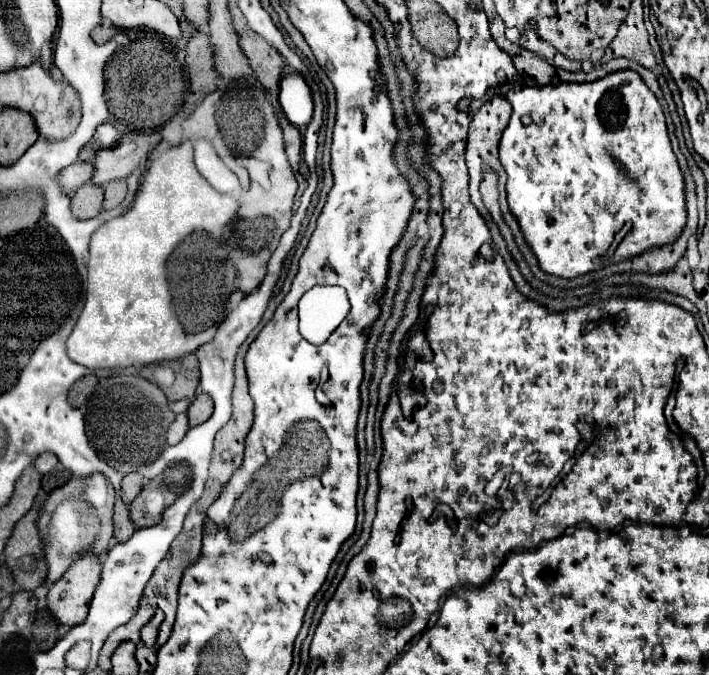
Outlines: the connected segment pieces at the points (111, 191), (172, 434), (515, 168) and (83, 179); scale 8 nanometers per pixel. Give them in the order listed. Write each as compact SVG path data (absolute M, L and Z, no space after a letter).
M113 181L105 187L105 201L103 201L103 209L113 209L117 207L127 193L127 183L125 181Z
M181 413L181 415L177 415L177 419L173 421L173 425L169 427L169 431L167 431L167 441L169 441L169 445L175 445L175 443L179 443L183 437L185 437L185 433L189 431L189 423L187 423L189 419L187 419L187 413Z
M615 71L591 83L559 83L547 87L527 87L517 81L511 93L513 105L517 105L515 121L529 113L535 127L509 123L503 131L499 157L507 171L509 205L515 205L515 217L529 247L537 253L543 271L557 277L579 277L593 271L593 260L607 253L617 229L627 221L639 221L653 213L663 213L663 217L657 217L661 225L655 223L655 229L661 227L661 235L655 233L655 241L671 241L683 231L687 217L685 183L669 143L665 115L651 89L635 71Z
M73 163L71 167L63 169L59 173L59 185L67 195L73 195L83 183L87 183L93 177L95 165L93 163Z

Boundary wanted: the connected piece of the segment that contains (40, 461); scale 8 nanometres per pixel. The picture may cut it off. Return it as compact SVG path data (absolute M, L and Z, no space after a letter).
M43 453L43 455L39 455L37 459L35 459L35 469L41 473L41 475L45 475L45 473L51 473L53 469L55 469L55 465L57 465L57 457L53 455L53 453Z

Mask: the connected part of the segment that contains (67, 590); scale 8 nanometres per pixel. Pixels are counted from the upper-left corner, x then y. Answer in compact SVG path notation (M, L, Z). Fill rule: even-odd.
M83 553L65 573L57 579L47 593L49 611L65 629L71 629L87 617L89 603L101 579L101 561L91 553Z

